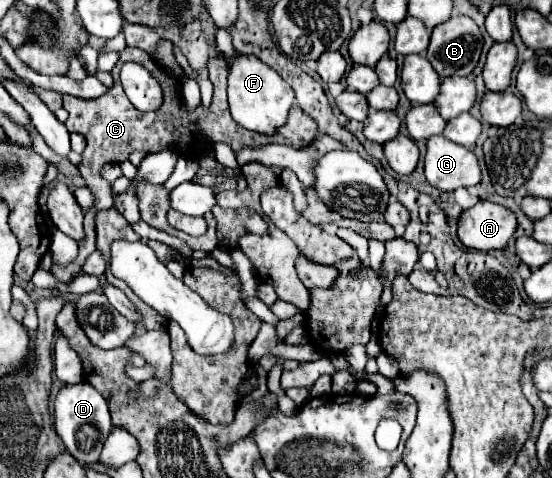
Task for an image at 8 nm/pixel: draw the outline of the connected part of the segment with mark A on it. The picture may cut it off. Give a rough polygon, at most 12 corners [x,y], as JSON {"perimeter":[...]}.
{"perimeter":[[480,200],[462,212],[470,250],[502,250],[518,224],[508,208]]}

